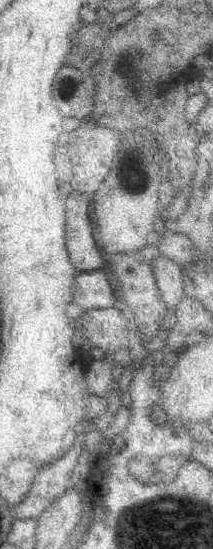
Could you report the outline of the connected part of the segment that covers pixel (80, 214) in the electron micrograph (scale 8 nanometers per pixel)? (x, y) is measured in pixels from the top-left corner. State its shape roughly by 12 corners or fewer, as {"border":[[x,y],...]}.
{"border":[[92,195],[65,200],[66,249],[80,272],[103,267]]}

